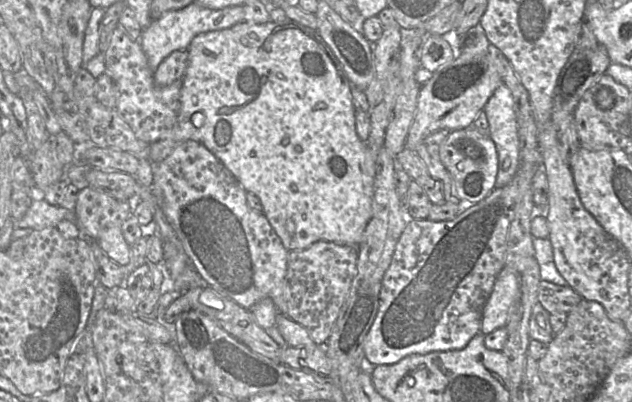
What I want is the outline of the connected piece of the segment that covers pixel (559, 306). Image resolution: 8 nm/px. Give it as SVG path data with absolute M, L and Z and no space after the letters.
M541 280L538 286L538 302L549 313L569 313L582 300L573 288L560 286L546 280Z

